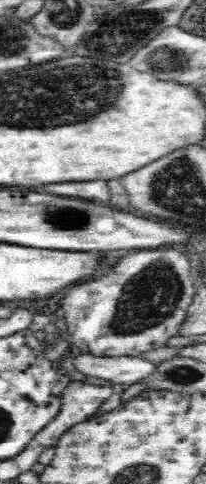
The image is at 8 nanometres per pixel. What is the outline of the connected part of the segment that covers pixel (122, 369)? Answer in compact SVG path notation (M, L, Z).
M80 354L73 358L73 365L90 381L120 383L125 387L140 383L157 371L157 365L141 358L140 355L102 358Z

